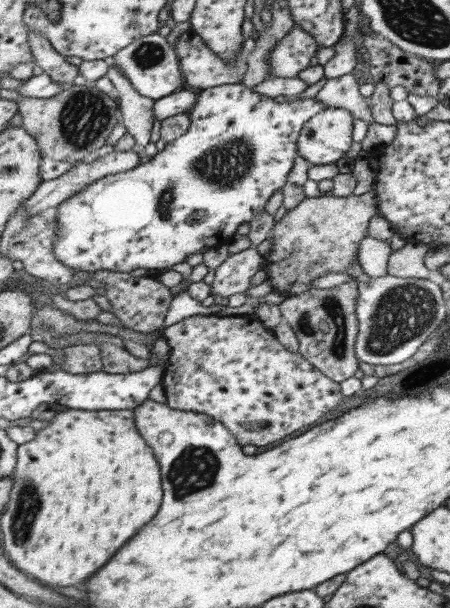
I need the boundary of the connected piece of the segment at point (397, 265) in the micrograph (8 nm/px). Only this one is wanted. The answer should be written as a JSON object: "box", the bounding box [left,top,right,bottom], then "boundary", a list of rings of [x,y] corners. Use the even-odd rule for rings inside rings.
{"box":[387,242,430,278],"boundary":[[[405,242],[402,248],[389,254],[387,274],[398,278],[428,278],[429,270],[422,263],[422,257],[427,250],[430,250],[430,245]]]}

